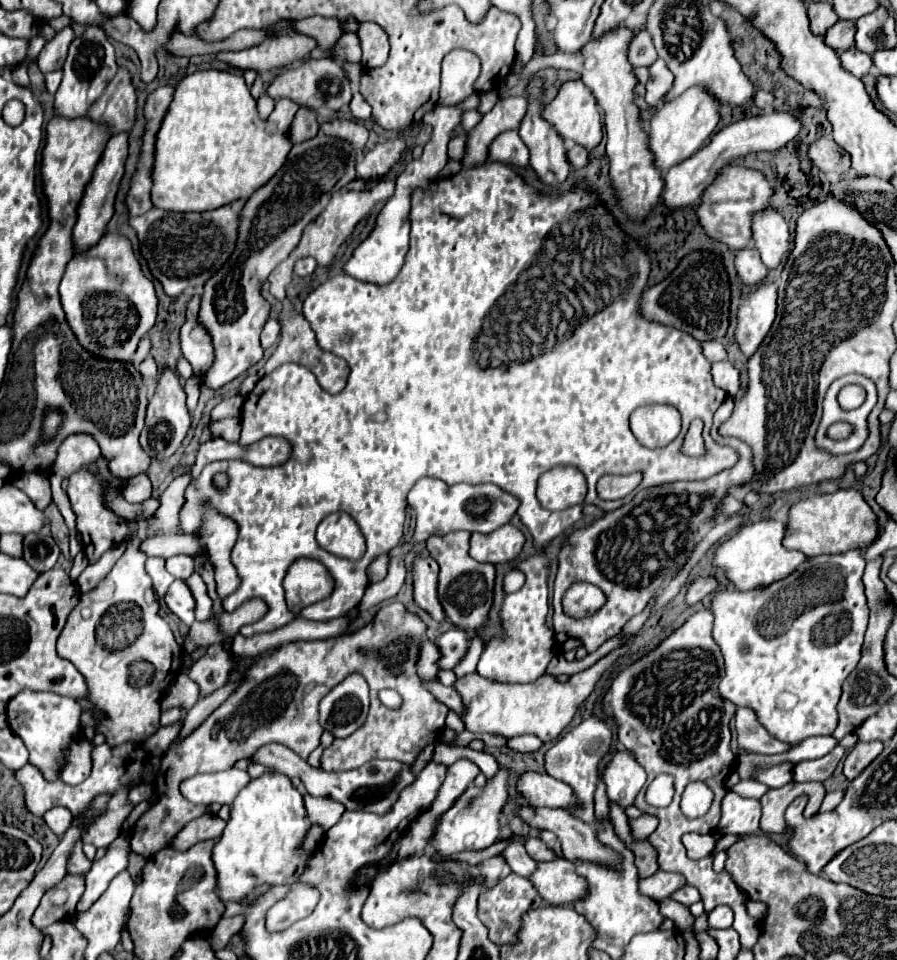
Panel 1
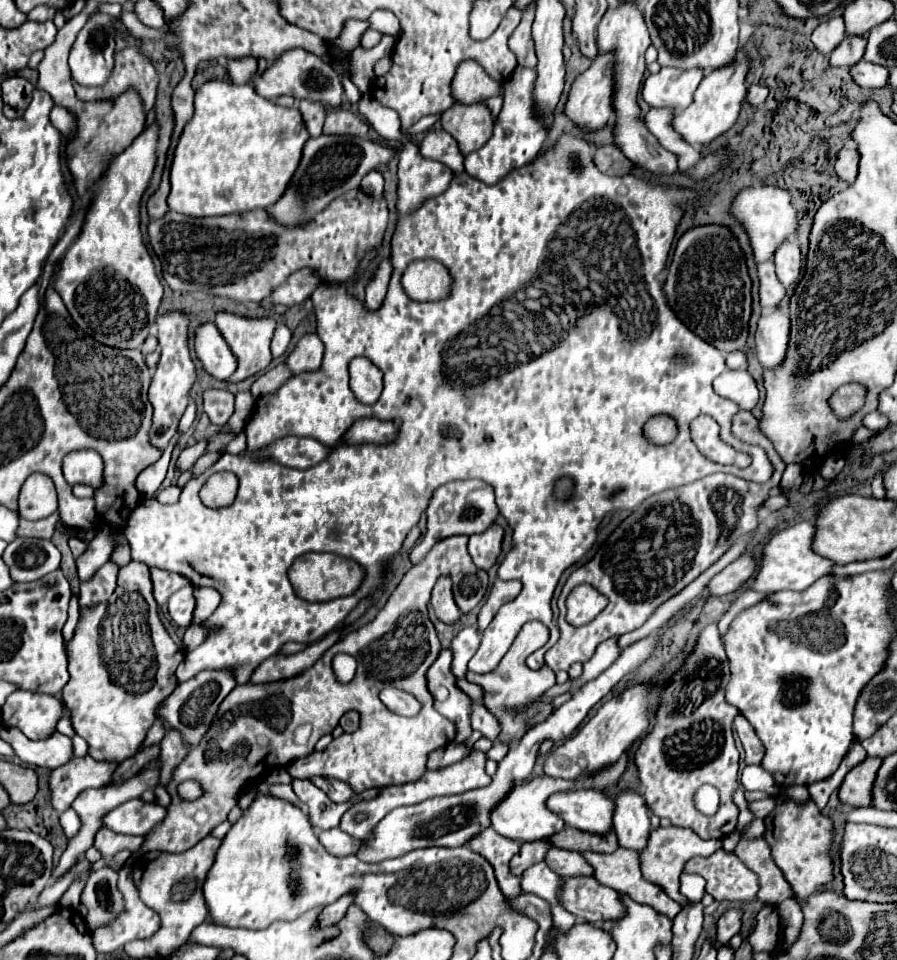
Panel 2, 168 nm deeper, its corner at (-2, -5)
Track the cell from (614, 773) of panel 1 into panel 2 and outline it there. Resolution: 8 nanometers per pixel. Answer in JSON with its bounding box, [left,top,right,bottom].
[613,789,651,851]

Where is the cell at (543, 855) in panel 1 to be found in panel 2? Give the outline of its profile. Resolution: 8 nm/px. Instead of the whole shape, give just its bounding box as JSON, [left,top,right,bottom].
[545,847,593,877]

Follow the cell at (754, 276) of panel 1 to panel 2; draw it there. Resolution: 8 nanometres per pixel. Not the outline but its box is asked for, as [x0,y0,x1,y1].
[757,261,785,309]

